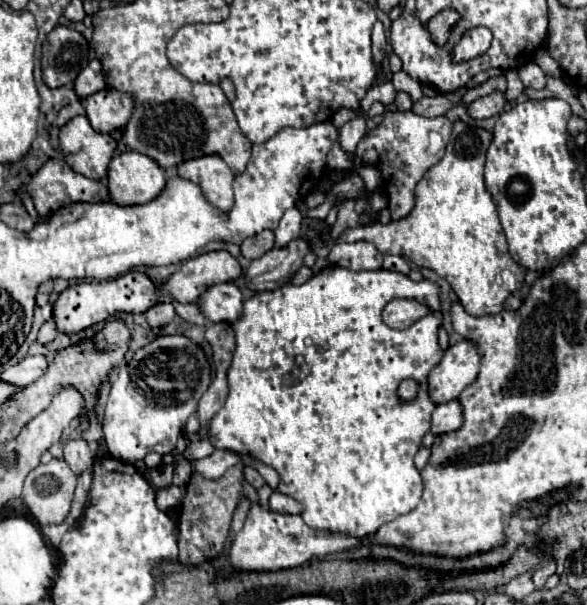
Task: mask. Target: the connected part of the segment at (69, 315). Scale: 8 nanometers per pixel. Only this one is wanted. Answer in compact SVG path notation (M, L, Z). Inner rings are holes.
M127 272L113 280L91 280L91 282L79 282L71 284L67 290L63 290L57 298L57 304L53 308L53 318L57 322L57 328L67 334L75 334L83 328L89 328L97 322L107 320L115 312L145 312L149 306L155 306L161 302L161 286L153 282L143 272Z

